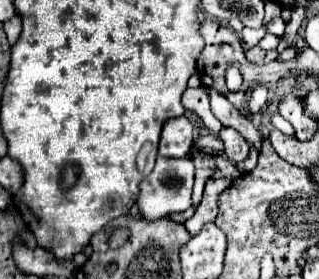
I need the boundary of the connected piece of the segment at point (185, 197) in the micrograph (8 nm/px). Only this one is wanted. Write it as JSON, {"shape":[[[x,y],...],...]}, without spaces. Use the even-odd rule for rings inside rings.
{"shape":[[[158,157],[154,171],[140,181],[138,207],[144,219],[162,219],[176,211],[186,211],[192,205],[192,185],[194,185],[194,163],[186,157]],[[172,181],[172,183],[170,183]]]}

